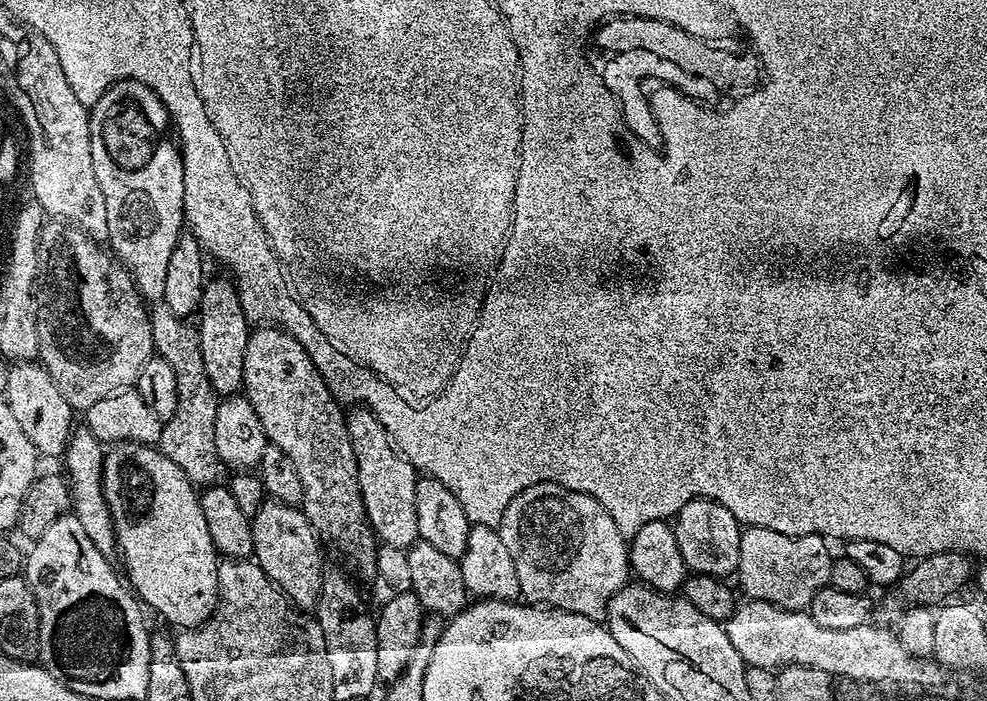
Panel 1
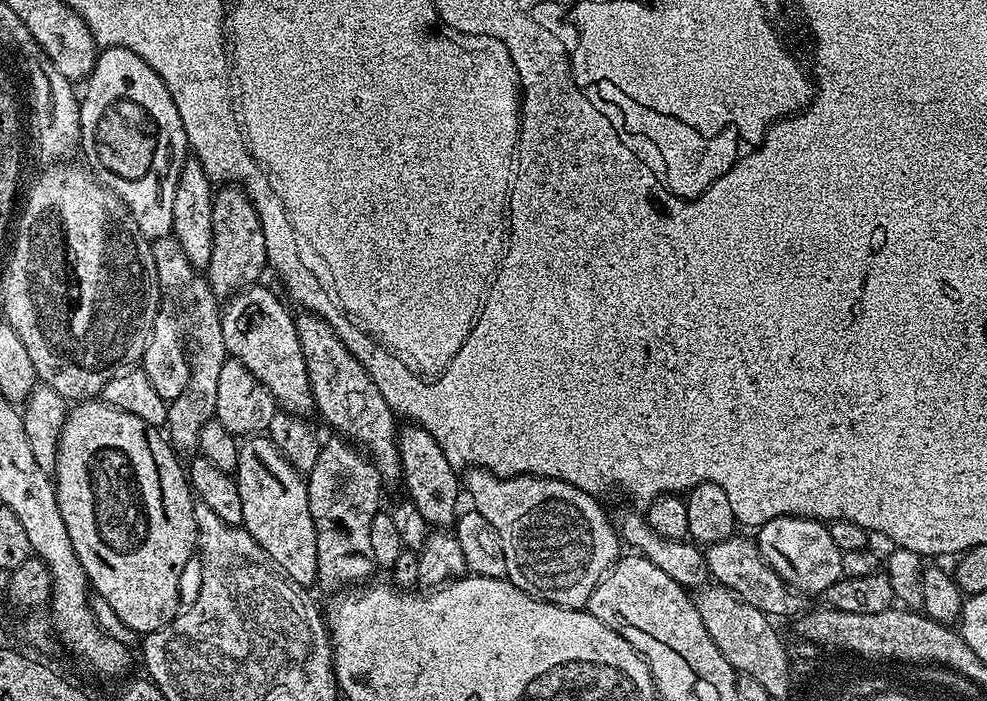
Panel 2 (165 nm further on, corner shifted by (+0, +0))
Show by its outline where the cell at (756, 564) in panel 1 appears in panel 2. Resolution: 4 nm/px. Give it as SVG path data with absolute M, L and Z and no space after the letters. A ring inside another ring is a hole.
M779 516L757 529L756 541L763 558L775 572L802 594L824 594L828 587L844 576L842 558L844 552L828 533L829 525L820 520L807 520L799 516Z

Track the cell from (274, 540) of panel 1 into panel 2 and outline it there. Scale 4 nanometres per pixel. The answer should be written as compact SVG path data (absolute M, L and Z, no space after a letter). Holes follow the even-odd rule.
M257 434L240 444L238 466L234 473L242 498L243 528L294 578L305 586L315 585L318 574L318 546L314 518L310 518L307 479L274 446L266 434Z

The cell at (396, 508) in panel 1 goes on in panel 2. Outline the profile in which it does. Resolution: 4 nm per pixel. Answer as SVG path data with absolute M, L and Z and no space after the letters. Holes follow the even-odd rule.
M304 310L301 313L301 316L295 317L296 333L302 346L302 358L306 358L306 374L310 378L315 411L320 411L321 418L336 431L333 433L362 446L368 459L378 470L381 481L399 481L401 473L396 413L388 405L386 398L382 398L382 390L374 386L374 378L366 374L362 362L346 348L342 338L330 324L315 312Z

